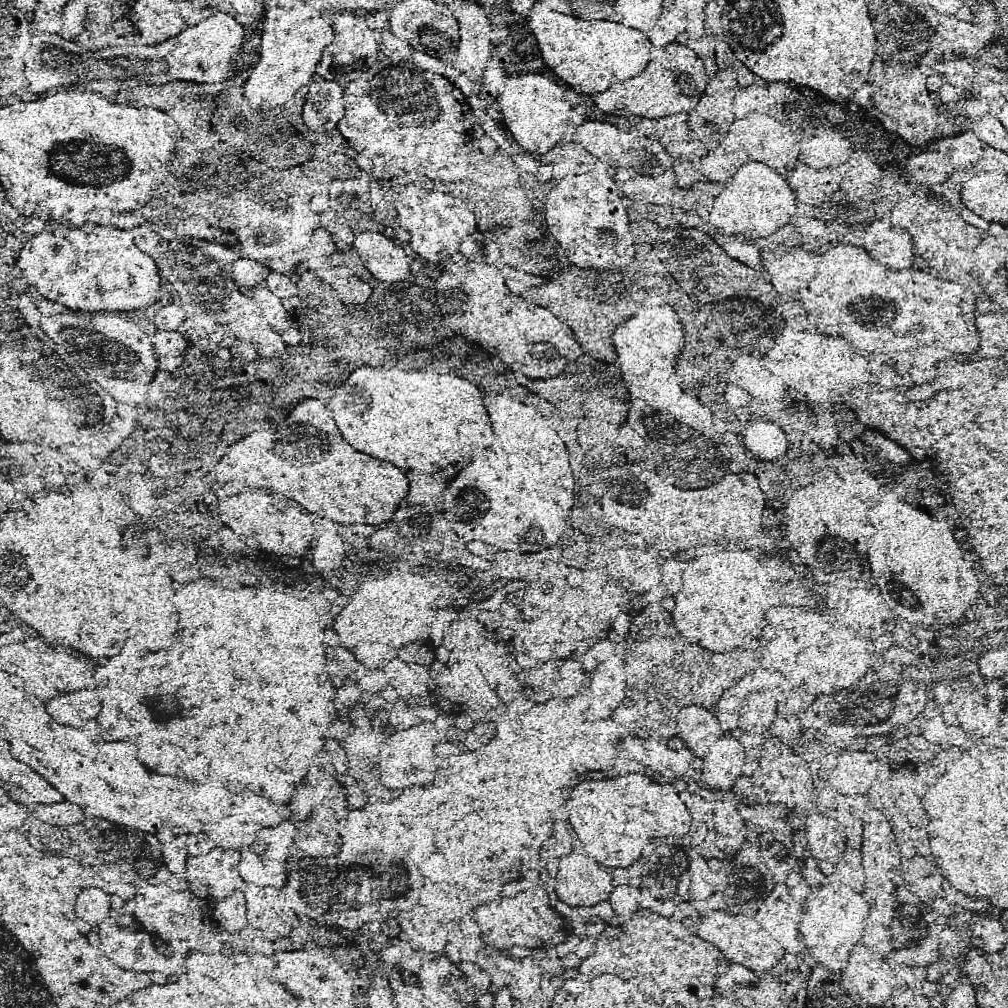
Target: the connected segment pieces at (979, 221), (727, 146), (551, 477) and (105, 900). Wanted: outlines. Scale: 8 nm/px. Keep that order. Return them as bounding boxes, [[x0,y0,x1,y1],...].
[[961,209,987,233],[701,113,801,183],[443,395,575,551],[77,887,111,925]]

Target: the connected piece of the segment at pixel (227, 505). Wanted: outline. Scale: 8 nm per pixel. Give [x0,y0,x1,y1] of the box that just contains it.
[217,491,311,555]

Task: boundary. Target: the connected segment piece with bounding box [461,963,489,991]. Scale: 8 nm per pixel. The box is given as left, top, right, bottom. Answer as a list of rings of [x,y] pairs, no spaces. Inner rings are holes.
[[[463,963],[461,965],[461,971],[467,973],[479,989],[483,989],[483,991],[489,989],[489,975],[487,975],[487,971],[483,967],[479,967],[475,963]]]

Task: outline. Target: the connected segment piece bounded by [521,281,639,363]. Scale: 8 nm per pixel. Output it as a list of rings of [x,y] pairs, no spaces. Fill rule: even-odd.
[[[543,283],[543,287],[537,287],[535,291],[527,291],[521,295],[527,303],[533,303],[549,313],[553,313],[557,319],[561,319],[575,335],[575,341],[581,345],[581,349],[599,361],[607,361],[613,363],[615,361],[615,351],[611,345],[611,333],[613,329],[631,317],[639,308],[634,301],[621,301],[617,305],[607,305],[607,303],[595,303],[595,301],[587,301],[583,297],[577,297],[575,293],[569,293],[567,289],[563,289],[557,283]],[[619,319],[621,321],[619,321]]]

